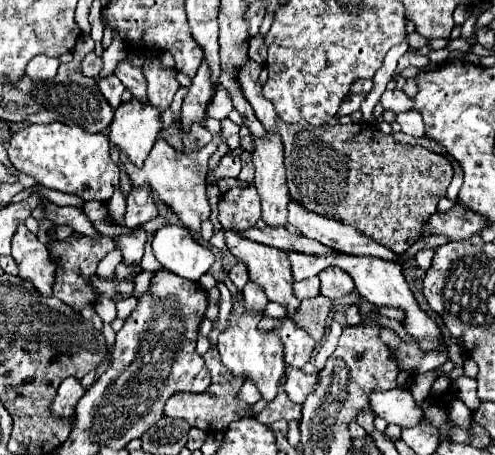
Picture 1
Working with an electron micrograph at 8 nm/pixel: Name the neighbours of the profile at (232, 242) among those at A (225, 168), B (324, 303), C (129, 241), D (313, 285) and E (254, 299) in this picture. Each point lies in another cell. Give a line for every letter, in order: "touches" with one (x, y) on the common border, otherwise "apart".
A: apart
B: touches (297, 310)
C: apart
D: touches (294, 292)
E: touches (261, 287)

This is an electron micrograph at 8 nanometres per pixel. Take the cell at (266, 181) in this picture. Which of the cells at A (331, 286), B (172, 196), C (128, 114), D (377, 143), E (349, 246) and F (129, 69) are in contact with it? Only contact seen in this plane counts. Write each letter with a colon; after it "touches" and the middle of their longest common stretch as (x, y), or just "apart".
A: apart
B: apart
C: apart
D: touches (283, 160)
E: touches (287, 211)
F: apart

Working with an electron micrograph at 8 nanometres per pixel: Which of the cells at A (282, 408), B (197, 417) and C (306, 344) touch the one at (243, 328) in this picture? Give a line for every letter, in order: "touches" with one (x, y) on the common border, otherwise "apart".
A: touches (276, 391)
B: touches (227, 366)
C: touches (282, 347)

